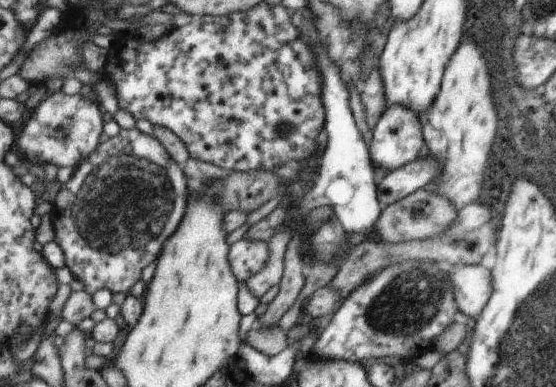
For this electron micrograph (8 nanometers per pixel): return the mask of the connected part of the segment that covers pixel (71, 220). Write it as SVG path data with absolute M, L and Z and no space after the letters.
M137 128L120 129L120 133L116 137L104 141L101 148L98 148L91 156L75 168L71 182L70 185L61 185L60 191L58 191L58 194L55 196L55 201L52 203L52 210L49 213L54 228L53 241L62 249L65 266L72 272L74 279L83 284L83 291L89 293L90 296L104 288L110 290L112 294L122 292L128 295L134 285L140 280L142 269L145 269L156 259L156 255L160 251L160 245L168 239L168 235L174 233L174 229L178 227L178 223L184 217L184 211L186 211L186 177L184 177L182 169L176 165L176 161L164 151L164 147L154 137L142 134Z

